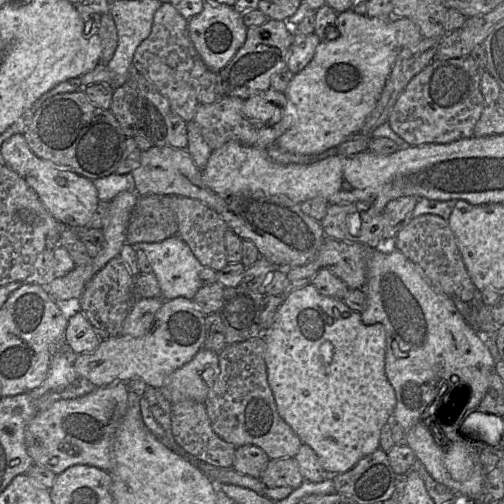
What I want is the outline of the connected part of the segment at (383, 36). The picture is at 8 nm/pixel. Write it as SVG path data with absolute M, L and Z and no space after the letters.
M352 9L338 13L336 26L339 36L333 40L320 41L312 60L299 73L294 74L284 92L287 101L295 104L298 117L291 127L275 140L278 148L293 154L319 154L338 147L348 136L360 133L367 116L375 108L384 89L392 66L401 51L392 18L368 17Z

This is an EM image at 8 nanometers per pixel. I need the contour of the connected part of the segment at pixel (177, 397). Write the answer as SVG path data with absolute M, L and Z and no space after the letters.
M201 348L186 364L175 370L159 389L171 403L184 400L196 400L204 403L211 387L203 380L202 373L206 368L213 369L212 379L219 374L219 353Z

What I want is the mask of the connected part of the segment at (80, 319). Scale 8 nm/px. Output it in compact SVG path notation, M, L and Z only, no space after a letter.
M81 311L68 319L65 342L66 348L72 354L91 353L98 347L100 341L96 331Z

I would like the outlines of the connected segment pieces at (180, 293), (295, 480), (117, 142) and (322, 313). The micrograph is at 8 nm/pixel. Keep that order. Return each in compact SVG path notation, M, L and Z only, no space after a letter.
M178 236L157 243L138 243L133 247L146 254L152 273L156 276L160 286L163 300L172 300L178 297L193 300L197 291L203 286L200 281L200 272L204 267L194 256L189 246Z
M294 457L270 459L260 479L267 487L290 486L298 488L303 482L299 466Z
M83 89L56 94L45 100L22 135L36 157L90 180L116 172L126 139L109 109L90 102Z
M309 284L283 298L283 303L274 316L271 326L263 333L263 338L266 343L267 381L272 390L278 414L297 434L302 443L307 444L314 450L322 467L331 476L349 471L363 457L380 448L382 428L388 420L393 419L393 412L396 406L395 390L385 372L386 331L382 324L365 325L361 314L351 310L343 300L321 295L312 284Z

